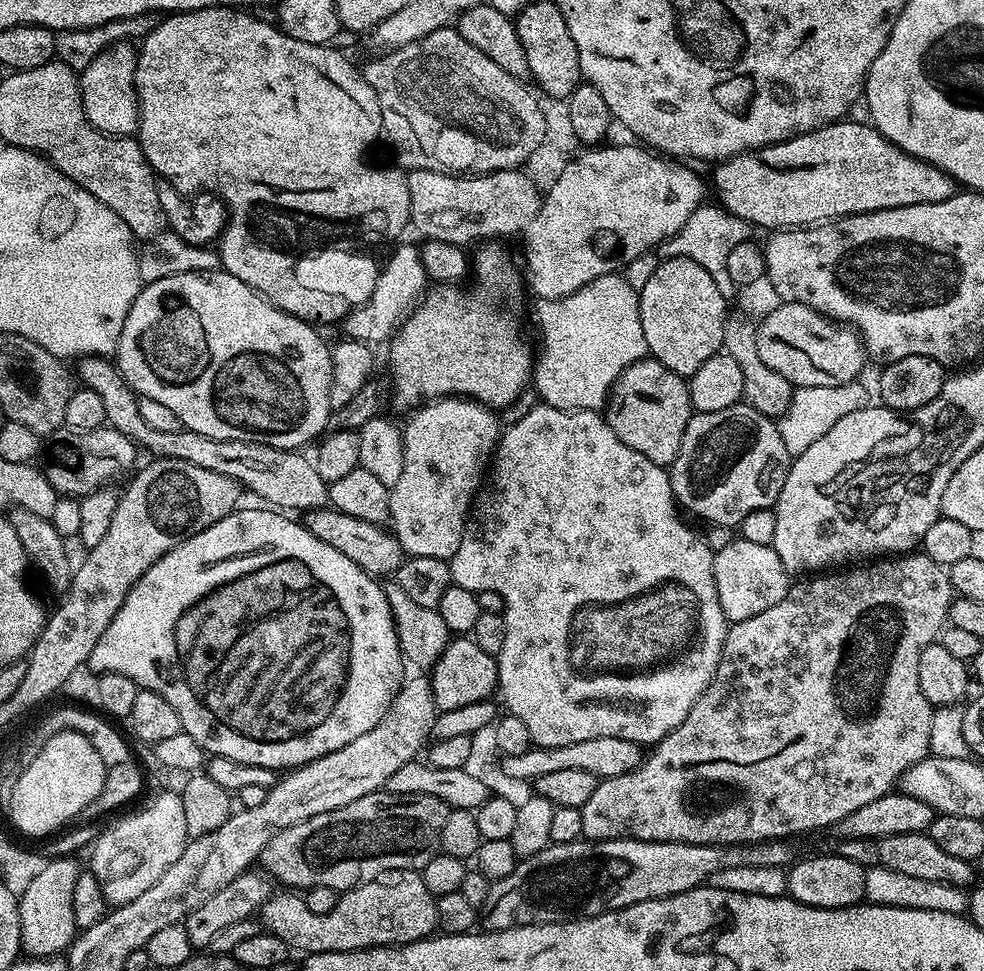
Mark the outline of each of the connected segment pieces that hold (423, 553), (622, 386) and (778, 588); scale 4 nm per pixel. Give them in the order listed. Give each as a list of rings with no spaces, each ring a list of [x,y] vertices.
[[[445,396],[442,400],[433,400],[420,405],[411,413],[408,421],[403,421],[404,457],[402,475],[389,491],[390,528],[408,556],[422,558],[442,558],[451,561],[452,555],[462,542],[464,525],[468,523],[468,514],[482,481],[490,468],[490,457],[495,453],[502,435],[502,423],[495,411],[477,400],[459,396]]]
[[[645,358],[634,361],[612,384],[608,393],[606,419],[608,428],[618,434],[630,450],[638,450],[650,462],[670,466],[682,446],[682,434],[694,415],[687,379],[674,370],[666,370],[662,362]]]
[[[733,538],[726,550],[715,553],[712,557],[714,566],[714,582],[718,586],[718,602],[722,602],[722,610],[730,622],[754,618],[754,614],[762,614],[762,610],[770,610],[774,602],[782,602],[790,587],[790,573],[782,566],[782,558],[772,546],[758,546],[755,542],[746,542]]]

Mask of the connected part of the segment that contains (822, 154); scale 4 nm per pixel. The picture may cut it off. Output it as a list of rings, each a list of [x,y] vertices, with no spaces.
[[[845,118],[834,124],[827,124],[813,132],[768,144],[765,148],[753,148],[737,156],[717,163],[716,173],[710,176],[710,184],[716,187],[715,199],[719,207],[731,216],[742,218],[757,229],[783,230],[823,224],[841,216],[853,216],[863,212],[890,210],[898,206],[918,206],[946,202],[956,195],[958,185],[950,174],[938,166],[906,154],[894,146],[871,123],[855,124],[852,118]]]

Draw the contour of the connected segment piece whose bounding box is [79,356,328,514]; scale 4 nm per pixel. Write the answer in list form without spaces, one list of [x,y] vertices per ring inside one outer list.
[[[85,356],[79,364],[80,376],[84,379],[81,380],[83,387],[92,388],[102,397],[108,419],[107,427],[126,434],[143,449],[149,448],[153,457],[191,462],[193,466],[202,466],[202,470],[214,470],[214,474],[224,474],[226,478],[234,478],[239,482],[241,489],[248,491],[249,488],[260,499],[257,501],[276,510],[305,514],[328,504],[328,483],[318,478],[315,463],[309,457],[307,460],[303,456],[305,454],[303,451],[237,440],[206,438],[206,434],[194,434],[187,430],[162,434],[162,430],[153,430],[138,414],[139,399],[111,359],[102,356]]]

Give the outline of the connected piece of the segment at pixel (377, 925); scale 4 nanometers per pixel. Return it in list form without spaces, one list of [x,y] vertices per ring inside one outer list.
[[[395,868],[394,871],[382,873],[376,880],[366,881],[357,884],[355,888],[349,888],[347,892],[341,895],[338,906],[334,906],[334,910],[330,910],[330,914],[313,914],[310,906],[306,906],[303,895],[297,894],[292,890],[280,890],[273,895],[271,900],[267,900],[259,909],[258,920],[267,931],[273,932],[278,938],[282,938],[282,942],[286,942],[289,949],[300,951],[300,954],[311,954],[313,952],[353,952],[359,948],[382,948],[385,946],[395,946],[397,944],[412,944],[416,940],[427,940],[429,936],[437,931],[440,919],[438,918],[438,906],[436,905],[436,897],[432,895],[431,888],[424,880],[423,875],[419,871],[411,868]]]

